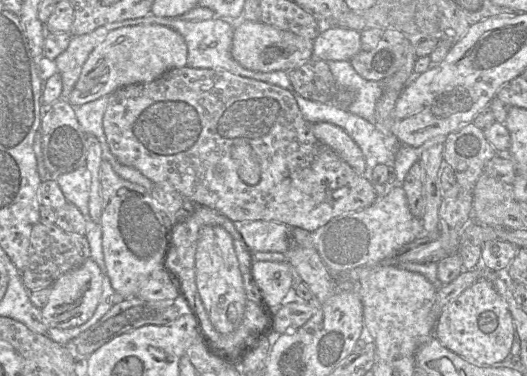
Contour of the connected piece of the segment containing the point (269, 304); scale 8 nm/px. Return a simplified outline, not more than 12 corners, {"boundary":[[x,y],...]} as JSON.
{"boundary":[[256,261],[258,304],[277,311],[296,274],[289,262]]}

